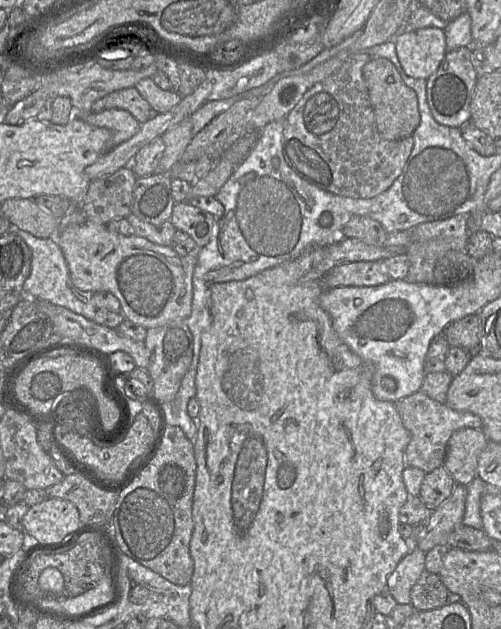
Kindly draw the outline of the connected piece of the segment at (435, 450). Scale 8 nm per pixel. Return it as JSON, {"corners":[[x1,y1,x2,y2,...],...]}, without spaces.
{"corners":[[422,390,409,395,397,404,403,425,411,434,411,441,405,450,407,466,419,468,426,474,443,466,448,442,454,432,463,428,482,429,482,419,471,412,461,412,440,403]]}

